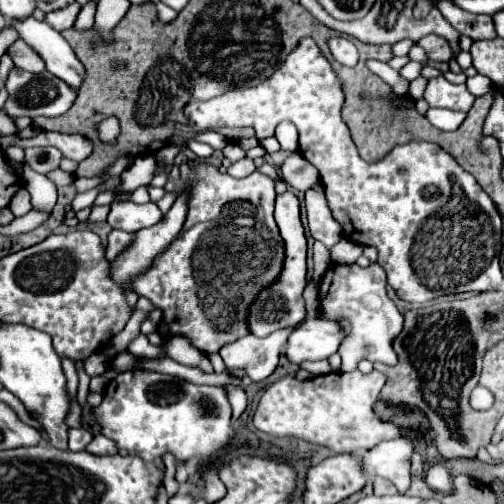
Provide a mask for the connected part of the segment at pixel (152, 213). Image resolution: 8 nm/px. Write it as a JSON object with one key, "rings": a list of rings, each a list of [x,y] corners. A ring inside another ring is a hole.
{"rings":[[[115,202],[111,204],[111,212],[107,216],[107,222],[111,228],[119,228],[125,232],[135,232],[147,226],[153,226],[161,220],[161,212],[153,202],[147,204],[135,204],[135,202]],[[125,204],[125,206],[117,206]]]}

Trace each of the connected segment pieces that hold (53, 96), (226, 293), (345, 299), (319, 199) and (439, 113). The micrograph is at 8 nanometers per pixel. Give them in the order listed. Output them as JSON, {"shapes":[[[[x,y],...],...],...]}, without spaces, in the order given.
{"shapes":[[[[13,68],[9,72],[5,86],[9,92],[9,98],[5,102],[5,112],[9,116],[61,116],[73,106],[73,100],[77,98],[77,92],[73,92],[69,84],[65,84],[47,70],[41,74],[31,74]]],[[[185,162],[181,166],[181,178],[189,184],[189,212],[183,230],[167,248],[167,252],[155,260],[153,270],[135,280],[135,288],[163,312],[161,326],[157,330],[163,340],[163,348],[173,336],[183,336],[199,352],[215,354],[225,344],[231,344],[249,334],[249,306],[259,292],[275,284],[285,264],[285,242],[281,240],[279,228],[273,220],[275,188],[273,180],[259,172],[237,180],[227,172],[219,172],[209,162],[195,162],[193,168]]],[[[331,264],[319,284],[319,300],[321,300],[321,316],[323,320],[337,322],[341,326],[341,320],[349,324],[349,332],[343,330],[343,340],[339,346],[339,356],[341,356],[341,372],[351,372],[357,368],[359,360],[371,360],[371,362],[383,362],[387,366],[397,364],[397,354],[393,350],[393,340],[399,336],[403,328],[403,314],[397,310],[395,302],[387,296],[387,280],[385,280],[385,270],[379,264],[369,264],[367,268],[361,268],[359,264]]],[[[311,188],[305,192],[305,204],[311,236],[315,240],[321,240],[331,250],[341,240],[341,226],[337,226],[337,220],[333,220],[325,194]]],[[[429,108],[427,120],[441,130],[455,130],[463,120],[467,118],[467,112],[457,110],[443,110],[443,108]]]]}

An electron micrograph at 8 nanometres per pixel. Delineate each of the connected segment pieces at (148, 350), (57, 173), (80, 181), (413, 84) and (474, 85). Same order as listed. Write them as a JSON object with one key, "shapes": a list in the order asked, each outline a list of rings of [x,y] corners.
{"shapes":[[[[139,334],[135,340],[131,340],[129,344],[129,352],[137,354],[137,356],[145,356],[145,358],[153,358],[153,356],[161,356],[161,348],[159,346],[151,346],[145,334]]],[[[53,170],[53,172],[47,172],[45,174],[51,182],[55,182],[55,186],[65,186],[65,184],[71,184],[73,182],[73,176],[69,176],[67,172],[63,172],[63,170]]],[[[101,176],[101,178],[75,178],[73,184],[75,184],[75,190],[77,190],[77,192],[85,192],[85,190],[95,188],[97,184],[101,184],[103,178],[105,178],[105,176]]],[[[422,76],[411,81],[408,90],[409,95],[415,100],[421,99],[423,97],[423,92],[426,88],[427,82],[428,79]]],[[[475,74],[473,78],[467,78],[467,88],[469,88],[475,96],[481,96],[481,94],[493,90],[493,84],[491,84],[491,80],[489,80],[487,76]]]]}

